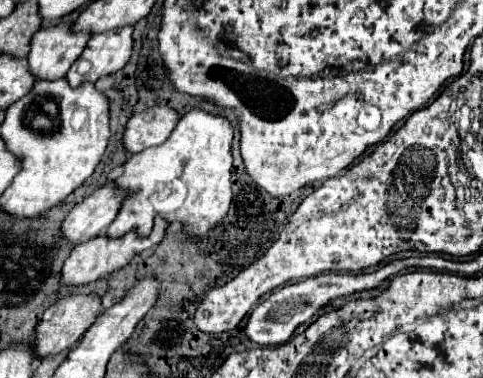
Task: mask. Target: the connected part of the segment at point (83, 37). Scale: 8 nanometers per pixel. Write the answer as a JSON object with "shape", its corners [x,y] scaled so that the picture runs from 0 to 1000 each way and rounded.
{"shape":[[[145,69],[79,79],[62,111],[58,175],[75,212],[124,212],[174,132],[186,90],[145,90]]]}

